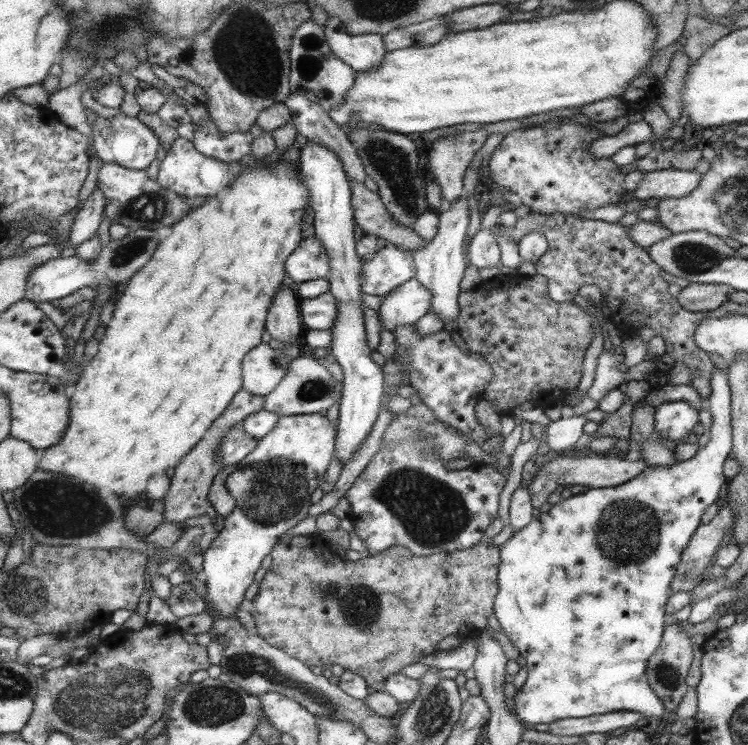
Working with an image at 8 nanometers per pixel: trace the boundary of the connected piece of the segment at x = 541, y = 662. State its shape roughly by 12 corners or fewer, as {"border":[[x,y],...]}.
{"border":[[709,440],[531,517],[493,613],[521,723],[659,718],[669,584],[725,484]]}

